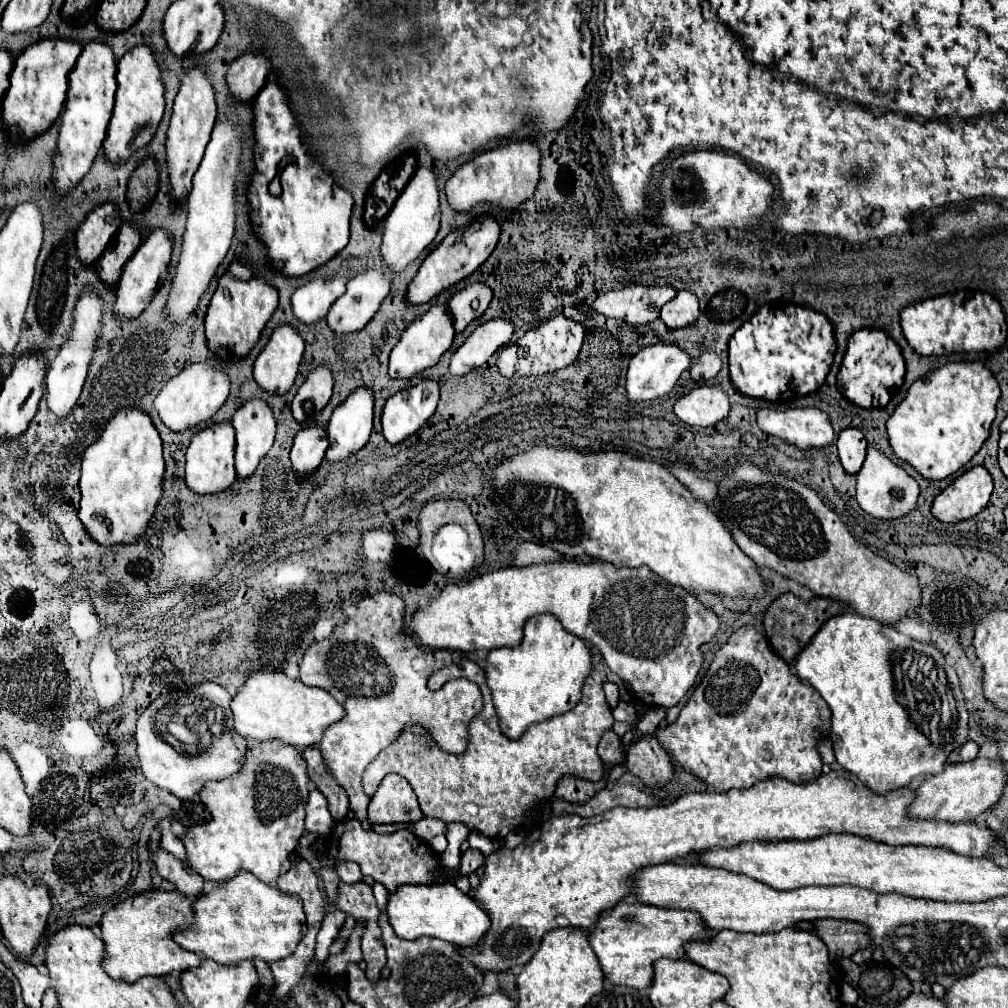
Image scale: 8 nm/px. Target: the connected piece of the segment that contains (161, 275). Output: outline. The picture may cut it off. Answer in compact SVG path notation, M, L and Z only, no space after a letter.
M154 230L142 244L140 248L134 252L134 256L130 258L130 264L126 264L122 268L122 276L118 280L116 286L116 300L114 300L114 314L118 318L126 318L126 320L134 320L138 318L146 306L150 304L152 296L156 294L156 290L160 288L160 284L166 278L168 272L168 262L172 256L172 242L170 236L166 234L166 230Z

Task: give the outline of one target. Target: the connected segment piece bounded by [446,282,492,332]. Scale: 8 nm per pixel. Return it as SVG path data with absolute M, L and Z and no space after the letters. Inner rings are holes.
M472 284L456 292L448 302L448 312L454 320L456 332L462 332L472 320L480 318L492 300L492 290L486 284Z

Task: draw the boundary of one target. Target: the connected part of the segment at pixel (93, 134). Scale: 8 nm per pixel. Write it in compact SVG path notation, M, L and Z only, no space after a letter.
M90 42L84 46L74 70L68 76L68 96L64 114L58 126L58 146L52 160L52 182L56 194L62 198L70 186L76 186L80 178L84 178L102 148L106 138L108 122L114 108L114 92L116 92L116 60L112 50L106 44Z

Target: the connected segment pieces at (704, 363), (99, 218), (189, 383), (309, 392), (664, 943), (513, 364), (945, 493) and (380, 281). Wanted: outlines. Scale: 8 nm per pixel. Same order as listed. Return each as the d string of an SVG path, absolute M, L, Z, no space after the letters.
M706 352L706 354L702 354L702 358L698 358L698 360L694 362L694 366L690 368L690 378L692 378L694 382L712 380L712 378L720 372L720 366L722 366L722 362L720 362L718 354Z
M102 204L92 210L76 234L76 250L82 266L92 266L114 234L120 230L122 218L118 216L118 208L112 204Z
M198 362L166 382L166 386L160 390L160 394L154 400L154 408L166 428L170 428L172 432L184 432L210 420L226 402L228 390L230 382L224 372L218 372L204 362Z
M326 366L312 370L292 402L292 416L302 424L322 412L332 396L332 374Z
M618 902L614 910L606 910L590 932L590 946L596 952L606 980L636 990L652 984L652 968L660 958L686 958L684 946L694 940L708 940L708 928L698 912L666 910L652 904Z
M556 316L548 322L542 322L536 330L526 332L516 344L508 344L500 354L498 354L498 372L506 378L512 378L514 374L518 376L540 376L540 374L548 374L560 368L570 366L580 348L582 348L582 340L584 340L584 326L568 320L564 316Z
M974 466L942 490L932 502L932 516L944 524L962 522L980 514L992 494L992 476L984 466Z
M386 268L366 270L352 278L346 292L330 308L326 322L334 334L352 334L362 330L378 312L382 300L390 292L390 276Z

